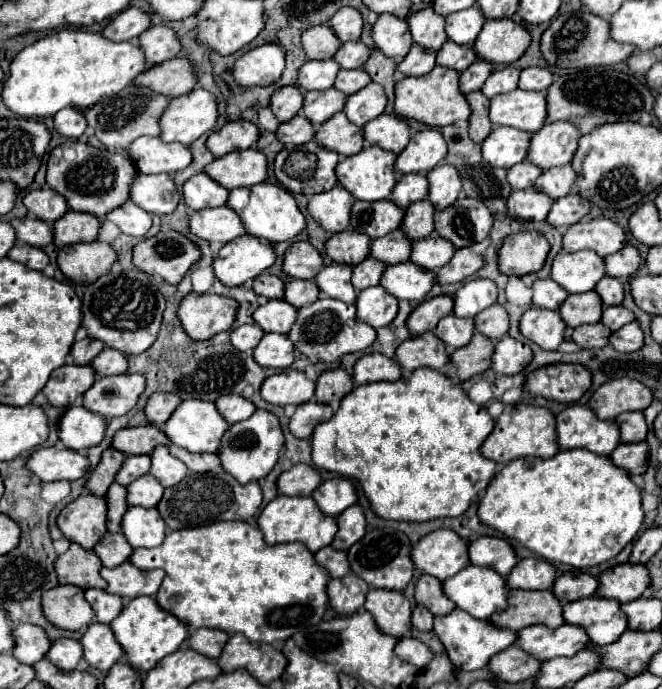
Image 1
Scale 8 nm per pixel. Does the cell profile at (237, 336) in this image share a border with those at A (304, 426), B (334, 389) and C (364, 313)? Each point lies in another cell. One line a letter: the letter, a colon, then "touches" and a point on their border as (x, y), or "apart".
A: apart
B: apart
C: apart

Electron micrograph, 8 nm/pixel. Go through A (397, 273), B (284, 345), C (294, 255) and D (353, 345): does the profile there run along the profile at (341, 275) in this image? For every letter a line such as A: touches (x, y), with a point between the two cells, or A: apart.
A: apart
B: apart
C: touches (318, 273)
D: touches (337, 299)

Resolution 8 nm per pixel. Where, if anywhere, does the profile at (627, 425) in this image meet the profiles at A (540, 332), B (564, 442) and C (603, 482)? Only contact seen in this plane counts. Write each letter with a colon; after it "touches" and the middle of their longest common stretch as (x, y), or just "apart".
A: apart
B: touches (619, 430)
C: apart

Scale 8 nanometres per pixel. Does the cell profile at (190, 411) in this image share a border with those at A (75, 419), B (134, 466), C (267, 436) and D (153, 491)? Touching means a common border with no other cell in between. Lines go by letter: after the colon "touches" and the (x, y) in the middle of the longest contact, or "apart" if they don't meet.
A: apart
B: apart
C: touches (221, 439)
D: apart

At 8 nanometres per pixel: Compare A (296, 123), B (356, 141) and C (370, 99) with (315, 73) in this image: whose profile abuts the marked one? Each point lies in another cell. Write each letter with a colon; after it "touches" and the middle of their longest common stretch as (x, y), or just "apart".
A: apart
B: apart
C: apart

